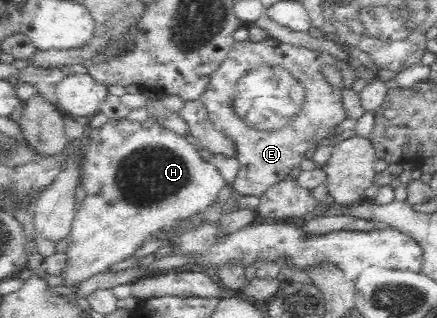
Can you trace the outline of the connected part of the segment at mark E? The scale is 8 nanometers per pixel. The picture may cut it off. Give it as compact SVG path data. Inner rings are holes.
M262 35L262 42L252 42L252 38L244 42L235 41L228 56L213 72L200 99L214 126L236 143L236 157L240 166L233 185L242 196L260 197L271 186L286 180L290 171L304 160L304 150L325 140L331 129L346 117L342 94L336 94L336 90L322 79L316 68L325 59L327 56L319 51L306 52L304 47L284 44L272 36ZM262 66L286 71L302 87L302 98L296 114L282 126L258 128L257 124L248 122L235 109L234 101L241 80Z

